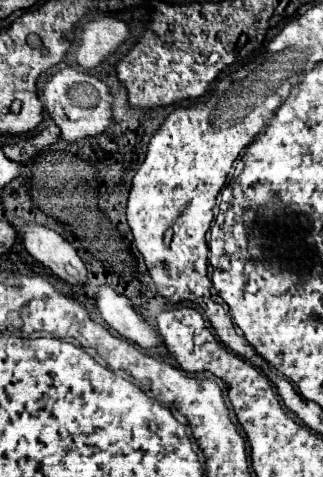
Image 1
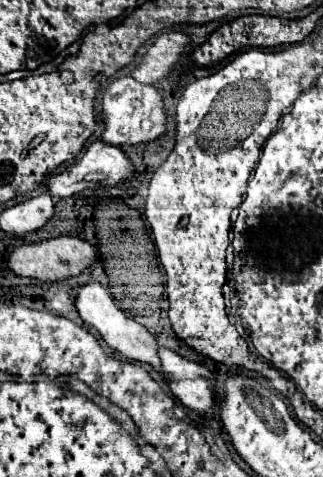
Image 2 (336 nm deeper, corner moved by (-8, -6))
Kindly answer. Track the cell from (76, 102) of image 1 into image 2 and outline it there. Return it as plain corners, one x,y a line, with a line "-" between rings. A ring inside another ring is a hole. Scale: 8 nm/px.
130,76
112,80
104,94
102,106
106,120
106,132
102,134
102,142
106,144
142,144
152,142
166,132
166,108
162,102
162,94
154,86
140,84

